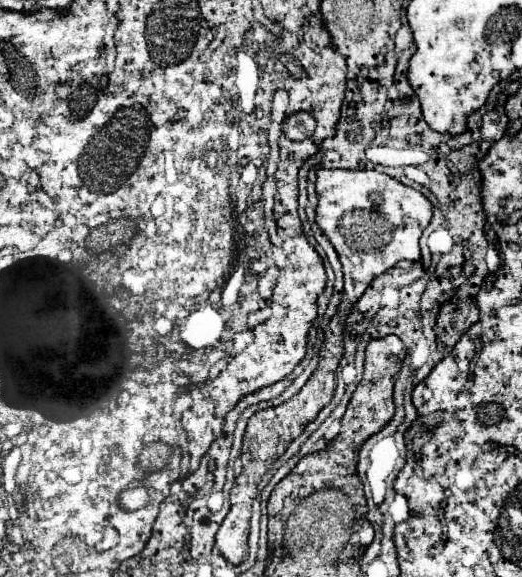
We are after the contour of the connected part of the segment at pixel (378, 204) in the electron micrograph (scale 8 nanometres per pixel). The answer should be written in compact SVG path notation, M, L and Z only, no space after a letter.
M317 171L317 225L337 249L339 259L373 259L373 279L395 267L397 261L419 261L419 237L433 215L431 201L379 171Z

